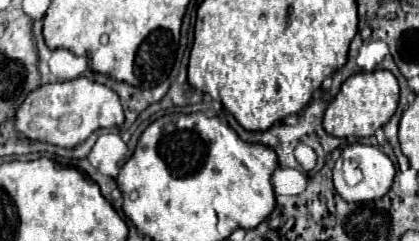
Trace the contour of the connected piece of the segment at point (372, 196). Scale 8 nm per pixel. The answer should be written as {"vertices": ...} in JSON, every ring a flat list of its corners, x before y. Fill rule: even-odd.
{"vertices":[[361,143,345,147,341,151,339,161,333,167,335,191,347,203,363,203,363,201,381,199,391,189,393,177,395,177,393,161,381,149,371,145,361,145],[343,159,353,159,361,171,361,181,353,187,347,185,343,177,343,169,341,169]]}

